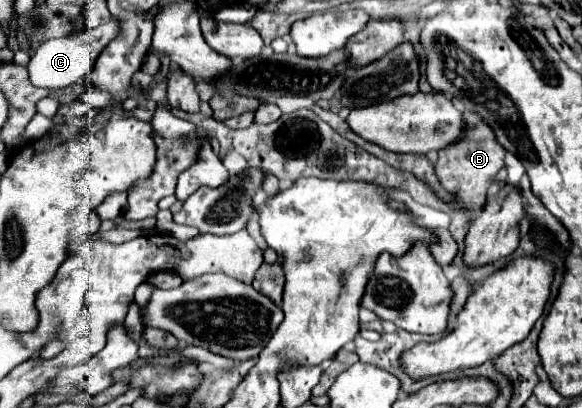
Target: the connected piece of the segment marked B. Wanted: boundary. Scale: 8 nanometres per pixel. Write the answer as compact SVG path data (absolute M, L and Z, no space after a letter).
M463 112L463 138L459 142L453 142L451 146L445 146L439 150L439 158L435 162L435 172L447 192L457 196L457 206L465 206L469 210L481 208L485 204L485 194L489 186L493 184L495 174L503 168L503 160L507 150L503 150L497 144L495 132L491 132L491 126L483 122L483 118L475 116L473 112Z

